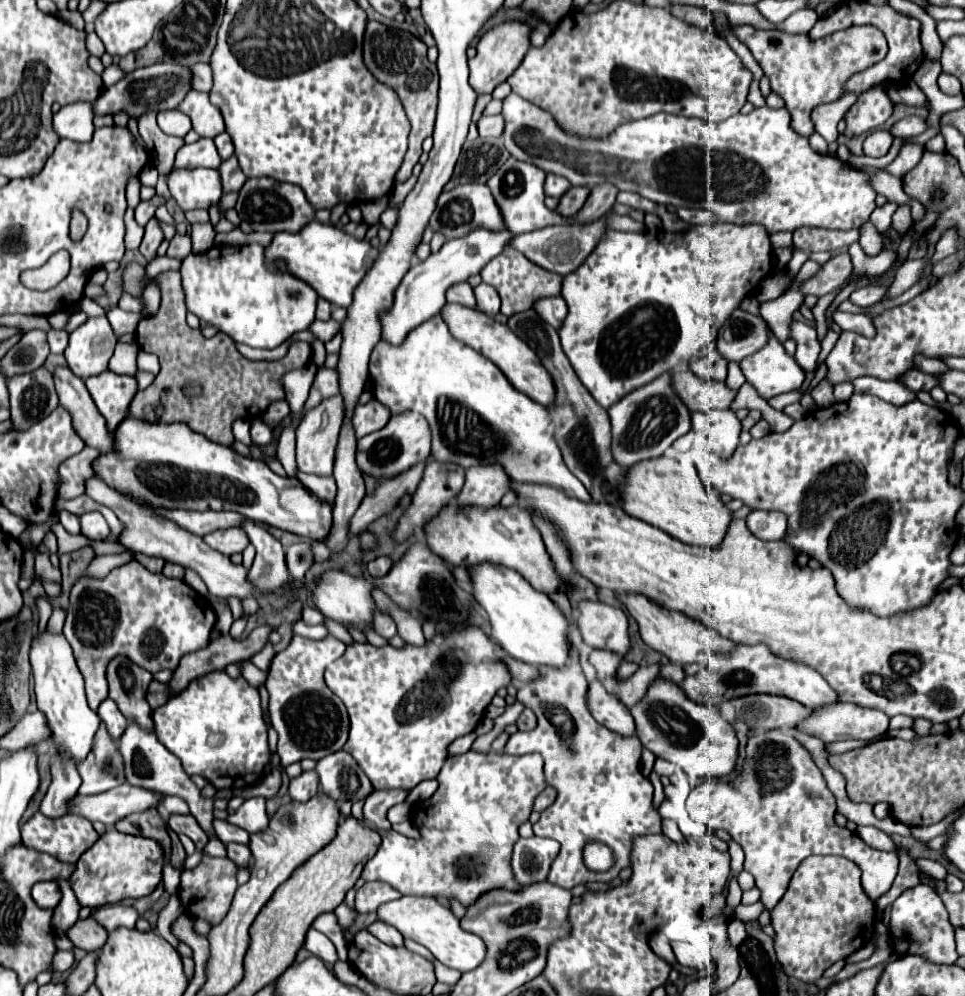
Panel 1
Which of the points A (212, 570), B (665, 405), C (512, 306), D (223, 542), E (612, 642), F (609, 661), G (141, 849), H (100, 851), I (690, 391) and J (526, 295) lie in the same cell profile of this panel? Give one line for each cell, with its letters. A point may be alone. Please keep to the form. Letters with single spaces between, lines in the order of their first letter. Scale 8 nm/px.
A
B
C J
D
E
F
G H
I

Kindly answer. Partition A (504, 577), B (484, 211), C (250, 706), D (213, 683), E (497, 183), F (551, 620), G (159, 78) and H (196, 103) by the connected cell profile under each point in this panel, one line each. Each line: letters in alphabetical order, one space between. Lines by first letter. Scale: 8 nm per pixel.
A F
B
C D
E
G
H

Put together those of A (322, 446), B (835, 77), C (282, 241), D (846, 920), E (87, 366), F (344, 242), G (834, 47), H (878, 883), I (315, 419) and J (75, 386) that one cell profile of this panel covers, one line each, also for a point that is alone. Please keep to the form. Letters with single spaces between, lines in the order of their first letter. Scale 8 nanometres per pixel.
A I
B G
C F
D
E
H
J

